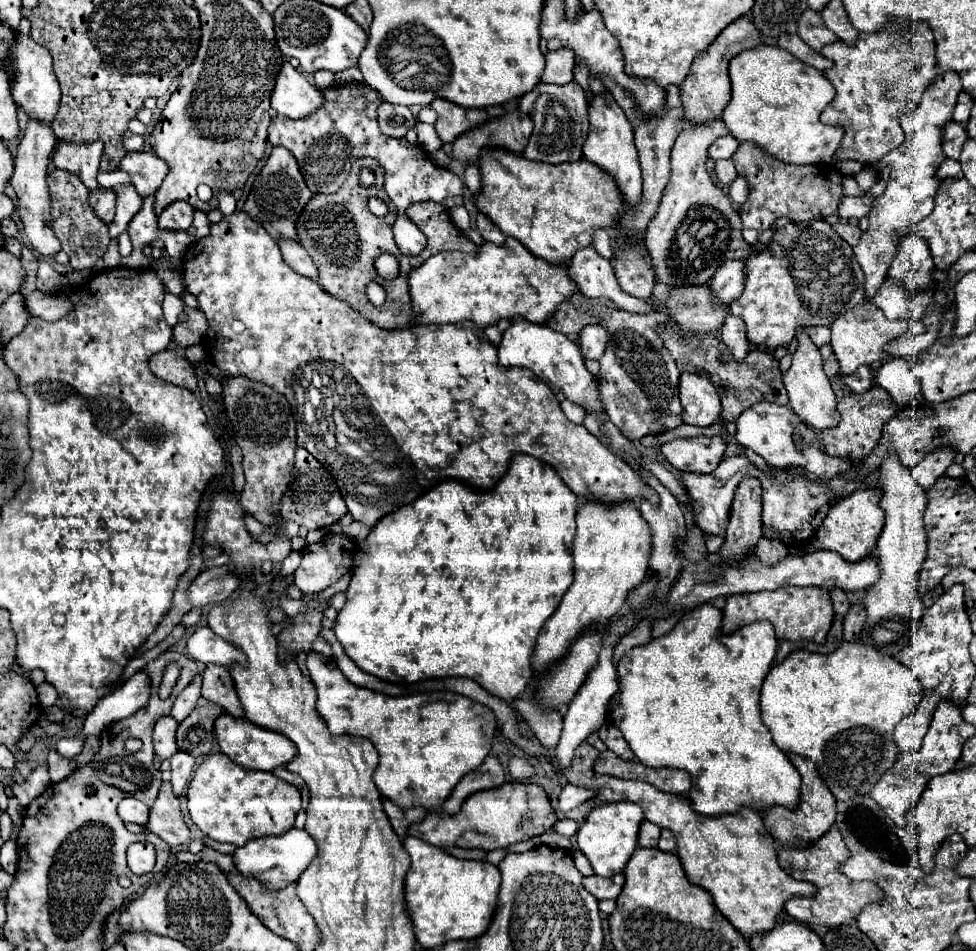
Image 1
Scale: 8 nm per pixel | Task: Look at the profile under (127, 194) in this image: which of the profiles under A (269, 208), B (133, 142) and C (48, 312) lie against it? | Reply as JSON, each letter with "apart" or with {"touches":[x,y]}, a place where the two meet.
{"A":"apart","B":"apart","C":"apart"}

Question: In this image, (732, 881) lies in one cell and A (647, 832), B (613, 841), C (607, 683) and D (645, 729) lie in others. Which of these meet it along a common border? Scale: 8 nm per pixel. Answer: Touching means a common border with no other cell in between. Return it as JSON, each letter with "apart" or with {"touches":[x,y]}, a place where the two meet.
{"A":{"touches":[653,823]},"B":{"touches":[615,801]},"C":{"touches":[573,755]},"D":{"touches":[720,814]}}

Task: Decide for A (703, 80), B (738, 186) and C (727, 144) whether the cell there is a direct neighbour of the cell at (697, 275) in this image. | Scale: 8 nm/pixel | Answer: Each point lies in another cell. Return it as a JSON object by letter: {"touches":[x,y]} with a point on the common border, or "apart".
{"A":{"touches":[704,122]},"B":{"touches":[732,201]},"C":{"touches":[714,142]}}

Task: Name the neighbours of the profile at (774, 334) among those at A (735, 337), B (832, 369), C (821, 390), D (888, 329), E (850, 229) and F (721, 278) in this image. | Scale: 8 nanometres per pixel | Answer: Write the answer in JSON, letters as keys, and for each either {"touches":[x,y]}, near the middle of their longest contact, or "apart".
{"A":{"touches":[744,323]},"B":"apart","C":{"touches":[799,327]},"D":{"touches":[847,311]},"E":{"touches":[841,237]},"F":{"touches":[743,283]}}

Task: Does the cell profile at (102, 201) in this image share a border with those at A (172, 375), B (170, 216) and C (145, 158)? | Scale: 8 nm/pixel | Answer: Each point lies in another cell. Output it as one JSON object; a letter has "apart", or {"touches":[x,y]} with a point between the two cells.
{"A":"apart","B":"apart","C":"apart"}

